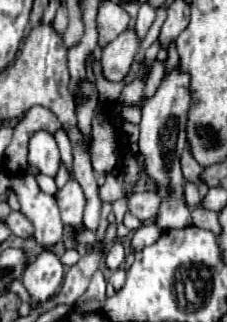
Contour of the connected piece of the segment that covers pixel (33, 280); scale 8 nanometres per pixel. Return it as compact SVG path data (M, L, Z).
M42 251L38 257L34 257L22 277L22 283L34 301L48 301L54 297L62 281L64 267L52 251Z

